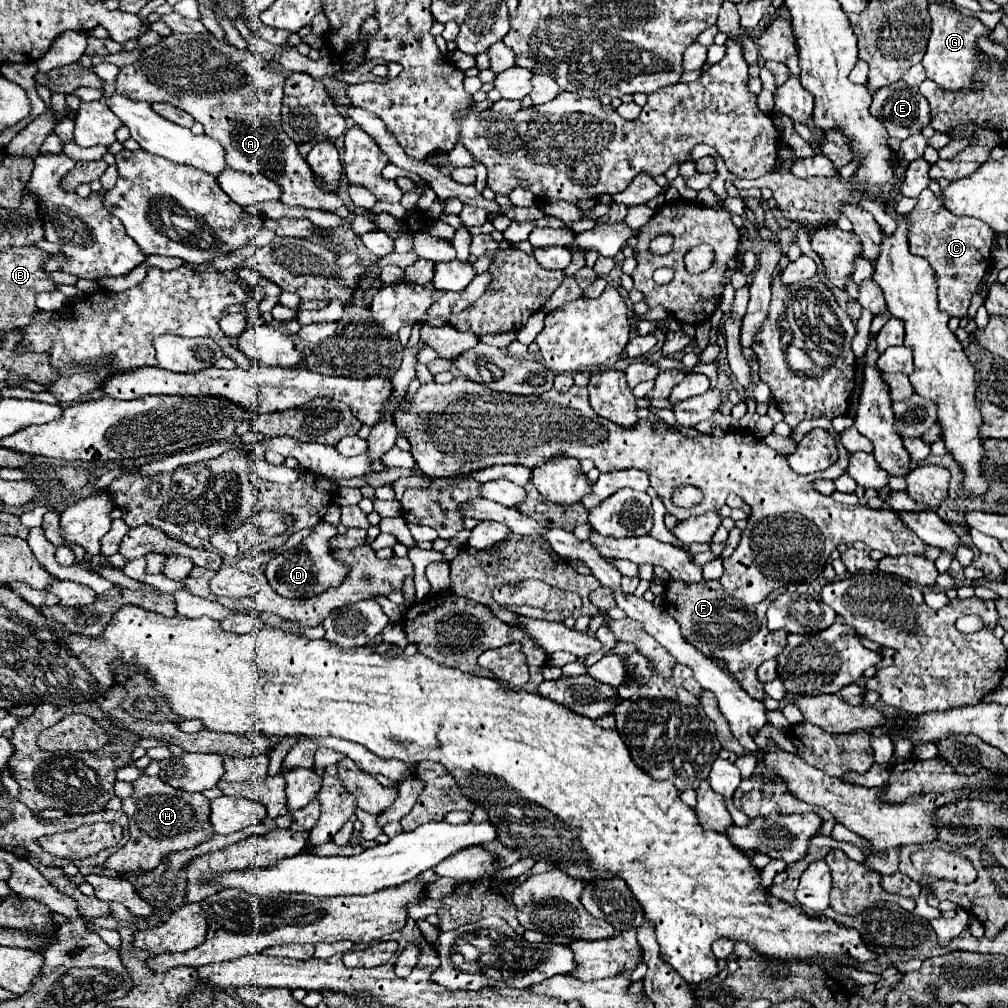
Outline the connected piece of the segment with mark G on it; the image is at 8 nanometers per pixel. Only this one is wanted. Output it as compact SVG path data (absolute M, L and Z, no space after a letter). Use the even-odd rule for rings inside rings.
M931 5L929 15L933 19L933 33L927 43L927 51L923 57L923 67L927 71L927 79L935 81L939 87L947 91L957 91L961 87L973 87L975 81L975 69L979 63L983 63L985 53L977 49L977 37L991 35L991 29L987 29L979 19L967 17L959 13L957 9L951 9L949 5Z

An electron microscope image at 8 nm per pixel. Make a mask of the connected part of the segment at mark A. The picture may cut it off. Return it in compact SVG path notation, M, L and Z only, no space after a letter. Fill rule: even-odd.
M173 33L167 39L143 51L135 65L123 67L119 71L117 93L137 101L169 103L177 109L187 111L191 117L195 117L195 121L199 121L205 127L205 133L211 139L217 139L223 145L225 161L231 169L251 173L251 175L263 175L275 181L281 187L281 197L279 197L281 203L291 207L299 205L305 209L333 211L341 207L343 201L339 199L337 193L323 193L321 189L323 183L315 179L313 171L299 155L297 145L281 129L281 99L283 99L285 79L287 77L281 71L277 71L269 61L261 59L251 51L239 51L231 45L225 45L219 39L215 39L211 33L205 33L205 35Z

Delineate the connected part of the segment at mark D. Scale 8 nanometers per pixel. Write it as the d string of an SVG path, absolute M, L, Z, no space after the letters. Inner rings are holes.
M319 521L313 527L311 537L305 537L305 541L301 541L301 547L307 551L307 555L277 555L267 563L265 577L269 585L287 599L309 599L309 595L321 595L329 587L339 587L339 583L343 583L343 579L347 577L347 565L337 563L337 559L331 555L329 539L333 539L335 535L337 529L331 523Z

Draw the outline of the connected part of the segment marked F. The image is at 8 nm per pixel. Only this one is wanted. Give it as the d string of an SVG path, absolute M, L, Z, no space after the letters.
M669 581L665 585L663 607L667 613L679 623L681 635L687 643L691 643L697 651L707 657L723 659L729 671L737 677L741 687L757 701L765 701L767 693L757 679L757 667L777 657L787 645L787 631L769 631L765 621L765 611L769 603L781 595L783 589L773 591L767 599L757 603L755 607L747 607L735 599L731 599L719 581L701 581L697 585L687 585L679 581Z

